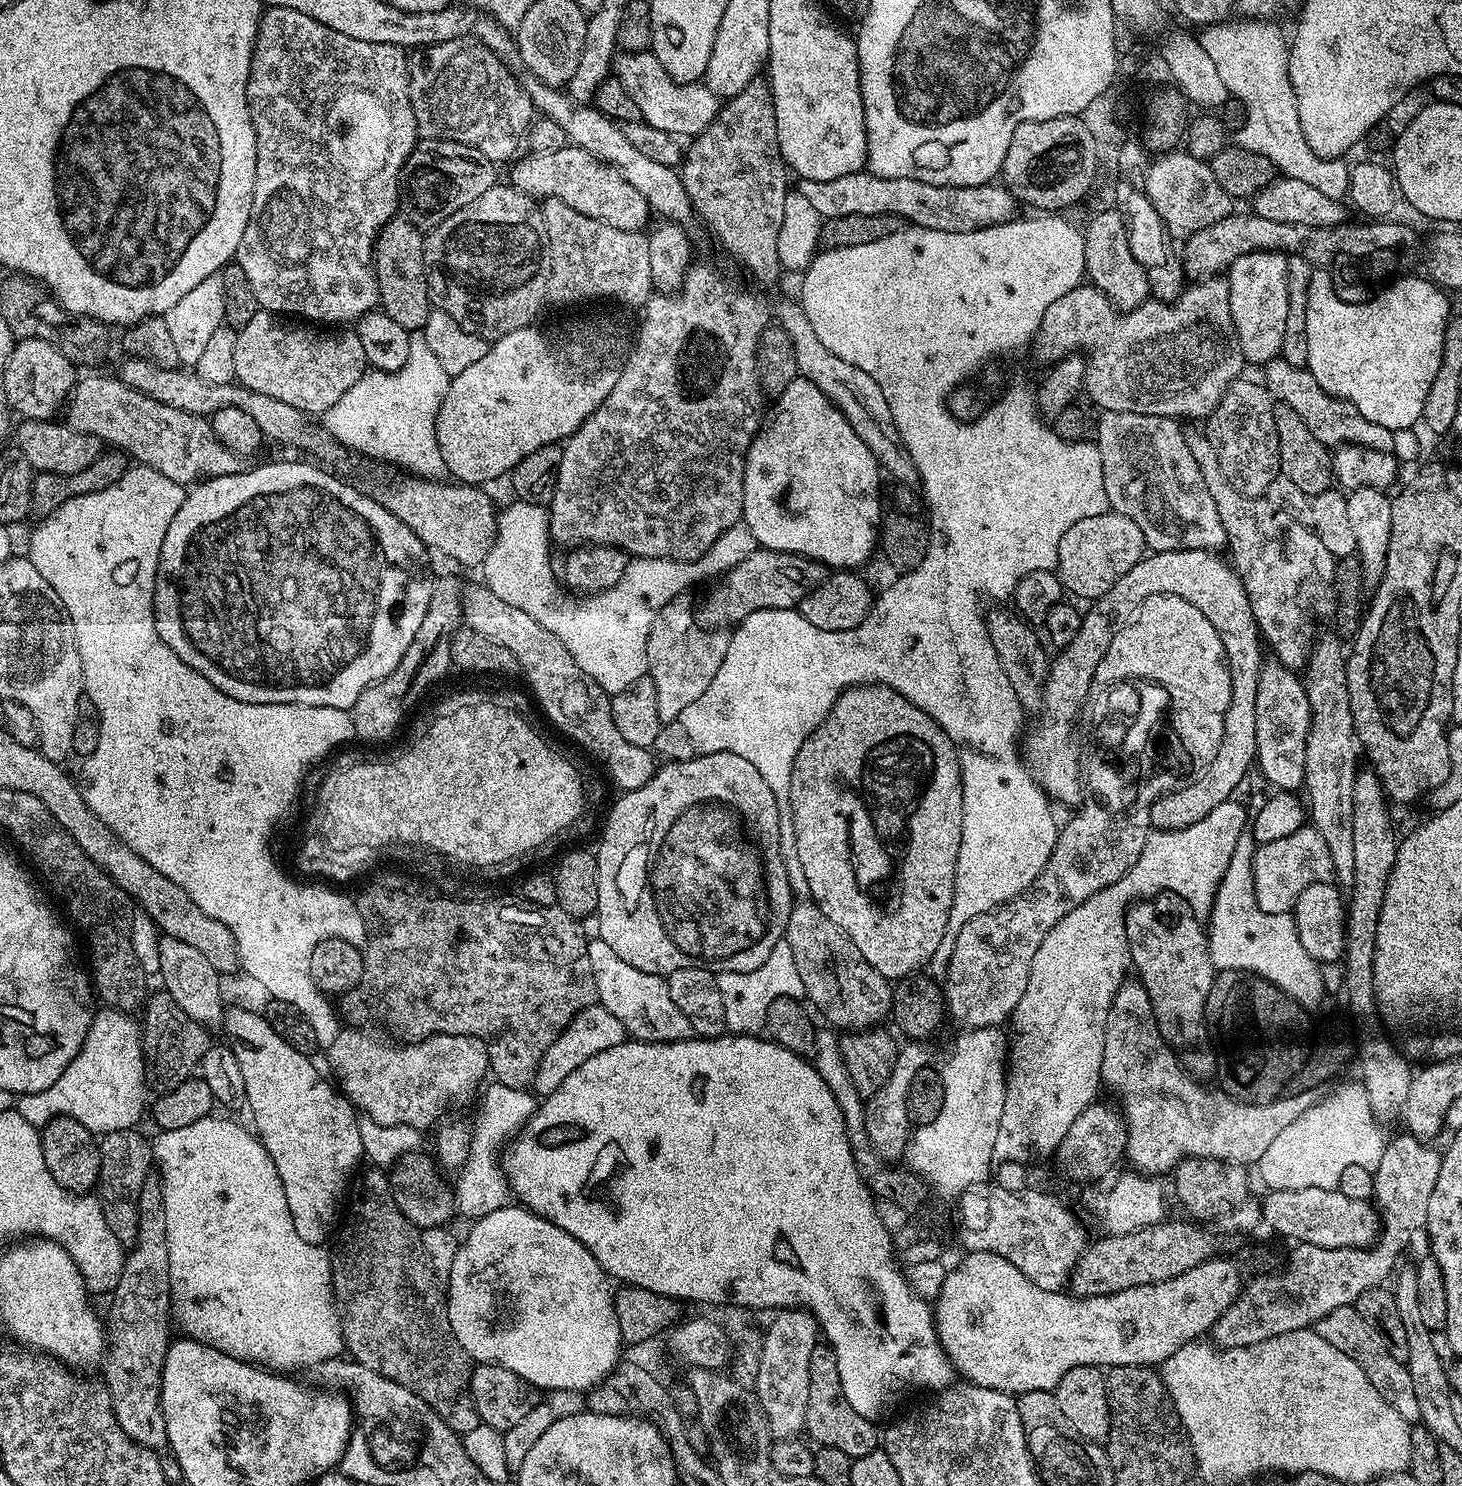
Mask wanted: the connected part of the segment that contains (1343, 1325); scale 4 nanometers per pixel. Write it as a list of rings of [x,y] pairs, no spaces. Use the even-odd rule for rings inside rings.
[[[1355,1306],[1330,1310],[1330,1314],[1326,1314],[1326,1318],[1317,1322],[1314,1330],[1319,1336],[1326,1338],[1326,1342],[1330,1342],[1330,1346],[1342,1350],[1342,1354],[1354,1358],[1354,1362],[1358,1362],[1358,1366],[1362,1366],[1366,1378],[1370,1378],[1370,1386],[1374,1386],[1374,1390],[1378,1390],[1382,1399],[1390,1406],[1394,1406],[1394,1410],[1398,1410],[1398,1414],[1402,1414],[1402,1418],[1409,1426],[1415,1425],[1419,1421],[1418,1397],[1414,1395],[1414,1382],[1410,1382],[1407,1363],[1394,1358],[1394,1354],[1390,1354],[1390,1350],[1386,1350],[1381,1336],[1362,1319],[1362,1314],[1358,1314]]]

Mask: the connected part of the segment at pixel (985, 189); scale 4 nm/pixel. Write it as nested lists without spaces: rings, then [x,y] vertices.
[[[865,170],[855,172],[854,174],[846,174],[842,178],[830,178],[826,182],[818,182],[817,180],[800,180],[798,186],[799,195],[806,198],[806,202],[810,202],[810,206],[814,206],[814,210],[818,210],[818,214],[822,218],[842,218],[846,214],[870,214],[871,216],[897,216],[902,218],[909,225],[925,228],[926,230],[946,230],[947,232],[973,232],[979,228],[989,228],[995,224],[1004,224],[1006,221],[1013,219],[1017,215],[1016,207],[1018,201],[1007,188],[997,186],[995,183],[983,184],[982,186],[934,186],[930,182],[918,182],[914,178],[882,178],[874,176],[871,172]]]

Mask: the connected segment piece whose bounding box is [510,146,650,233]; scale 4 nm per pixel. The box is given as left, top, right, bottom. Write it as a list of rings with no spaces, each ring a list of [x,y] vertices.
[[[566,146],[550,154],[532,154],[529,157],[529,160],[517,159],[511,165],[510,184],[517,192],[541,201],[560,200],[566,206],[578,210],[578,214],[586,214],[586,218],[601,220],[603,224],[609,224],[618,230],[639,233],[649,227],[650,209],[646,198],[642,198],[642,194],[638,194],[638,190],[630,186],[630,182],[626,182],[626,178],[622,178],[617,168],[601,164],[589,152],[575,146]]]

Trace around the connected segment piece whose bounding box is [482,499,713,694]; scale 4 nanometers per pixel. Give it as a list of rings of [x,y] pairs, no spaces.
[[[513,499],[511,501],[512,504],[508,504],[503,509],[502,507],[499,509],[497,518],[496,518],[496,539],[492,542],[492,549],[488,551],[486,554],[486,558],[484,559],[484,563],[482,565],[482,571],[484,571],[484,576],[482,576],[483,583],[488,585],[488,588],[490,590],[494,590],[494,594],[498,594],[498,598],[502,598],[502,602],[510,602],[510,606],[518,606],[518,610],[526,610],[526,614],[530,614],[530,618],[534,618],[541,624],[542,626],[546,626],[546,630],[550,630],[550,634],[554,634],[558,639],[562,642],[562,646],[566,646],[566,650],[570,654],[570,658],[574,658],[574,662],[578,662],[578,666],[587,674],[588,679],[599,684],[600,689],[605,692],[605,694],[615,694],[618,692],[621,692],[622,690],[626,690],[631,684],[634,682],[638,682],[639,680],[645,679],[646,673],[648,671],[648,639],[650,638],[650,626],[654,626],[654,618],[658,618],[658,610],[662,610],[662,606],[666,606],[666,602],[670,602],[675,596],[678,594],[678,590],[692,590],[688,588],[692,588],[695,586],[696,583],[699,582],[699,580],[704,580],[708,576],[708,571],[712,568],[712,559],[713,557],[711,555],[706,556],[700,556],[696,560],[673,560],[671,558],[667,560],[663,560],[662,558],[636,558],[633,559],[627,566],[624,573],[618,578],[618,582],[616,585],[613,586],[613,588],[609,588],[608,591],[602,592],[599,594],[588,594],[585,595],[583,598],[576,598],[580,600],[572,601],[570,597],[567,596],[569,593],[567,591],[560,592],[561,585],[558,583],[558,576],[556,573],[556,576],[554,573],[552,573],[552,556],[550,553],[548,553],[548,548],[550,549],[550,537],[548,534],[548,510],[545,505],[542,504],[531,504],[530,502],[526,502],[525,500],[518,500]]]

